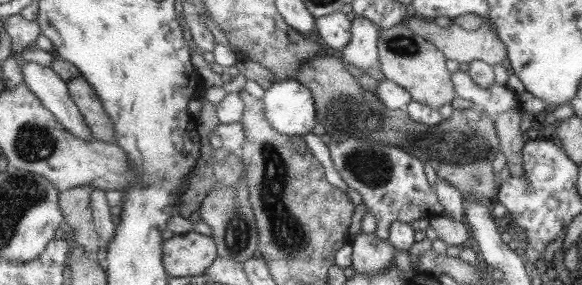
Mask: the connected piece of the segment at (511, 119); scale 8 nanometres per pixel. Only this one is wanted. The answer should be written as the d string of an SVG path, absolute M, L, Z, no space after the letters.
M510 110L496 117L498 135L501 137L502 153L506 156L506 167L511 177L524 177L523 147L525 134L520 129L521 111Z

